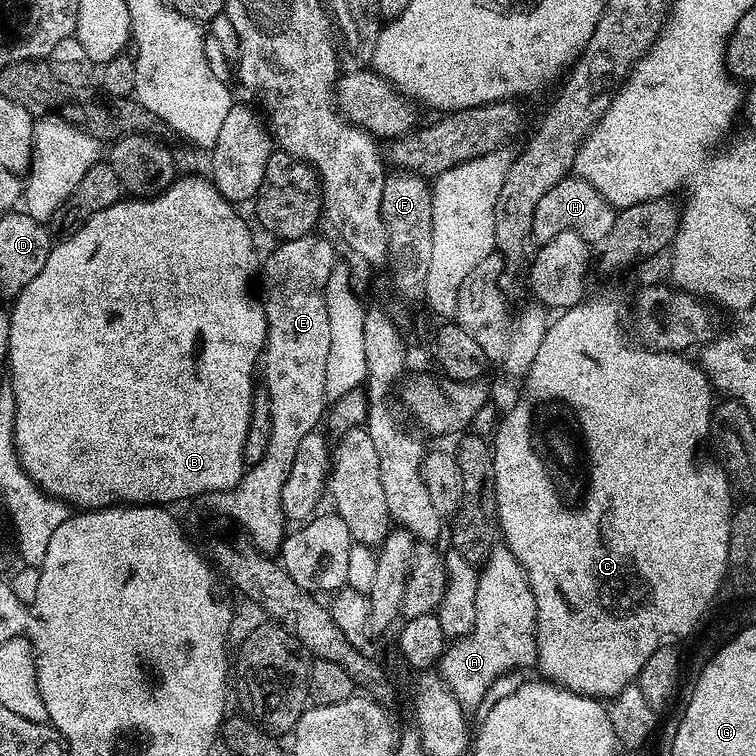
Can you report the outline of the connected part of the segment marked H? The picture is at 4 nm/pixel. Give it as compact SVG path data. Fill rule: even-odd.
M567 176L558 181L538 200L531 222L532 241L541 246L562 231L573 231L590 244L600 243L612 230L617 211L604 195L577 176Z

